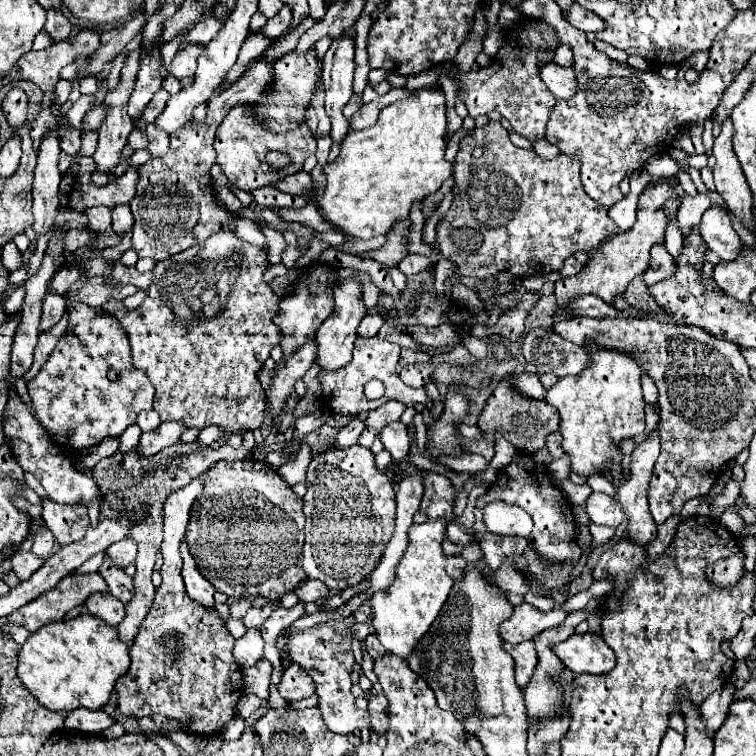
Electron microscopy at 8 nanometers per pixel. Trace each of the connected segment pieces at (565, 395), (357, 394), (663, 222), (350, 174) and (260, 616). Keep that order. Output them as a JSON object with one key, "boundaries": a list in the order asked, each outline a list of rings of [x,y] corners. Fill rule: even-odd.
{"boundaries":[[[[595,342],[585,344],[585,352],[591,364],[575,374],[559,378],[555,386],[547,390],[545,400],[559,410],[563,450],[571,456],[571,470],[583,476],[611,470],[613,478],[621,478],[621,452],[617,444],[623,438],[633,438],[645,432],[645,400],[641,388],[641,364],[629,352],[599,346]]],[[[357,336],[355,350],[353,350],[353,360],[345,368],[339,368],[335,372],[321,370],[319,376],[317,376],[317,380],[321,384],[321,390],[323,390],[325,406],[335,414],[349,416],[349,414],[369,412],[369,410],[373,410],[373,408],[377,408],[377,406],[381,406],[381,404],[385,404],[387,400],[393,400],[393,398],[409,402],[413,398],[413,388],[405,386],[401,382],[401,378],[397,376],[397,372],[395,372],[395,366],[399,362],[399,352],[401,352],[399,344],[391,344],[391,342],[381,340],[377,336],[371,336],[371,338]],[[373,378],[379,378],[385,384],[385,396],[381,396],[379,400],[367,400],[363,396],[363,386]]],[[[661,182],[661,184],[647,186],[643,190],[643,194],[639,196],[637,222],[633,224],[633,228],[629,228],[627,232],[619,232],[619,234],[611,236],[605,244],[601,244],[593,252],[593,256],[587,260],[587,264],[583,264],[579,274],[561,278],[559,282],[555,282],[557,304],[563,304],[563,300],[569,300],[571,296],[577,296],[577,294],[595,294],[595,296],[601,296],[605,302],[613,304],[613,298],[617,294],[623,294],[627,284],[649,268],[651,248],[657,244],[661,244],[661,246],[665,244],[665,228],[671,222],[671,218],[669,218],[667,210],[663,208],[663,204],[671,198],[677,198],[675,184]]],[[[427,86],[415,90],[415,94],[397,100],[395,104],[381,110],[375,126],[367,130],[353,130],[347,134],[345,144],[341,146],[341,154],[335,162],[325,164],[327,186],[325,192],[319,194],[317,208],[325,214],[325,220],[333,226],[341,228],[345,234],[355,238],[373,238],[377,234],[391,232],[393,224],[399,220],[407,220],[415,202],[421,202],[427,194],[433,194],[441,188],[445,180],[453,174],[453,164],[445,160],[445,142],[447,136],[447,104],[445,94],[437,86]]],[[[265,604],[265,606],[261,606],[261,608],[251,608],[251,610],[243,616],[243,624],[245,624],[247,628],[259,630],[261,624],[271,616],[271,612],[273,612],[275,608],[277,608],[275,604]]]]}

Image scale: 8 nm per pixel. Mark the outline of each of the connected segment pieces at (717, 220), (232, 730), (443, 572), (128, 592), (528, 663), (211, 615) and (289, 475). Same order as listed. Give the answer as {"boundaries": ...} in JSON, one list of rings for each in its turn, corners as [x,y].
{"boundaries":[[[[711,206],[703,214],[703,220],[699,224],[699,232],[707,244],[707,250],[715,252],[721,260],[729,262],[739,254],[741,240],[731,226],[731,218],[721,208]]],[[[235,716],[227,728],[223,728],[223,738],[225,740],[239,740],[239,736],[245,732],[245,720],[241,716]]],[[[427,520],[425,524],[413,524],[407,556],[403,556],[403,560],[399,562],[399,568],[395,572],[395,584],[371,596],[371,626],[375,628],[383,648],[401,658],[411,656],[415,644],[427,634],[443,604],[447,602],[453,582],[461,578],[461,572],[467,566],[463,558],[447,558],[443,554],[441,542],[445,534],[445,524],[447,520]]],[[[105,558],[105,562],[101,564],[99,574],[101,574],[103,580],[107,582],[109,592],[111,592],[115,598],[119,598],[123,604],[127,604],[127,602],[133,598],[133,594],[135,594],[133,580],[125,574],[125,570],[115,568],[115,564],[111,564],[109,558]]],[[[531,640],[521,642],[521,644],[503,642],[503,650],[513,656],[513,660],[515,660],[515,680],[523,688],[531,680],[531,674],[533,674],[535,664],[537,664],[537,654],[535,654],[533,642]]],[[[193,478],[187,486],[169,494],[165,502],[165,538],[161,544],[161,554],[165,558],[161,568],[163,582],[155,590],[153,606],[129,650],[131,668],[117,680],[115,690],[119,694],[119,710],[125,716],[143,718],[165,714],[187,724],[193,734],[215,736],[235,716],[235,706],[243,694],[243,674],[233,658],[235,638],[227,632],[219,614],[215,610],[207,612],[207,608],[195,604],[183,588],[179,546],[185,538],[191,504],[201,492],[203,482]]],[[[303,442],[297,458],[283,464],[283,466],[279,466],[279,474],[283,476],[283,480],[289,486],[295,486],[297,482],[301,482],[305,478],[305,470],[307,470],[309,462],[311,462],[311,446],[307,442]]]]}

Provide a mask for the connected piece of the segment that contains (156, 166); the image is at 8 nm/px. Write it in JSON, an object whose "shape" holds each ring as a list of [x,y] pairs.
{"shape":[[[269,62],[255,64],[253,70],[249,70],[229,90],[221,92],[207,104],[207,118],[201,128],[187,122],[183,130],[171,134],[171,146],[163,158],[155,158],[139,168],[137,192],[129,204],[135,218],[131,242],[139,258],[153,258],[157,262],[167,260],[183,252],[185,248],[203,244],[209,236],[221,230],[231,230],[239,240],[255,244],[259,248],[267,248],[259,222],[233,216],[231,212],[227,212],[223,206],[217,204],[213,196],[209,168],[215,164],[215,148],[213,148],[215,130],[219,128],[227,112],[237,104],[259,100],[261,92],[269,84],[271,84],[271,64]]]}

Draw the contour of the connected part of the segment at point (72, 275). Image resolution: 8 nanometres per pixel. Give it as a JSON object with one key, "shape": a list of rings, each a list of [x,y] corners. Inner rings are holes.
{"shape":[[[63,268],[63,272],[59,272],[59,276],[55,276],[55,280],[51,282],[51,292],[59,292],[59,294],[67,294],[69,286],[81,278],[79,268]]]}

